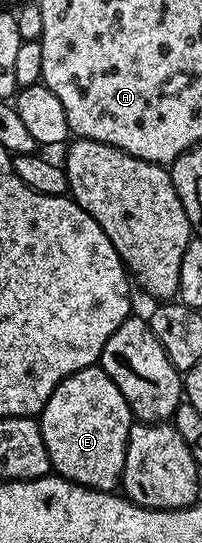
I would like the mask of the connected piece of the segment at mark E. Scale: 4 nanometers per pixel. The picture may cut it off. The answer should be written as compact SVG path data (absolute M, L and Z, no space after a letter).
M99 364L86 367L82 371L74 371L66 379L62 379L48 402L44 404L38 420L53 470L65 481L71 481L74 485L84 485L88 489L96 489L99 493L113 492L121 484L128 436L134 418L122 391L118 391L114 379L110 379L110 375L106 375L106 371L101 369Z

